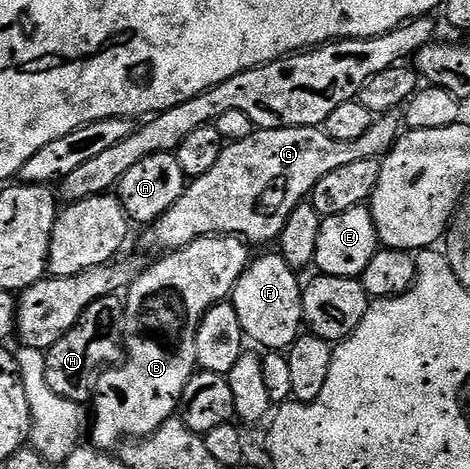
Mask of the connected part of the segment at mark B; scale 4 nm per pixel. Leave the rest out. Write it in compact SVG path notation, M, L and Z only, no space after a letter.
M203 236L190 246L177 252L161 255L157 264L143 269L136 281L127 289L124 300L125 357L119 364L100 373L94 384L96 417L92 420L91 443L101 450L112 450L125 438L143 438L157 432L167 420L177 415L182 390L186 382L196 375L196 331L202 318L215 304L227 301L232 295L238 278L250 263L249 245L238 236Z

